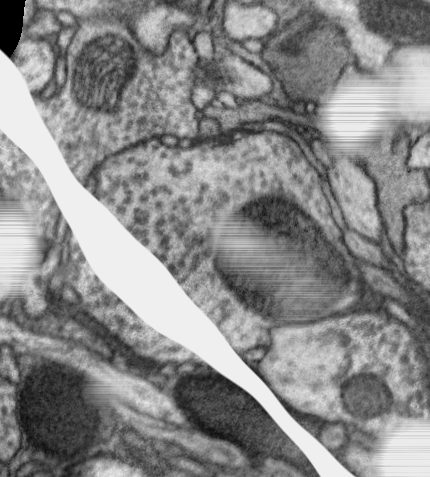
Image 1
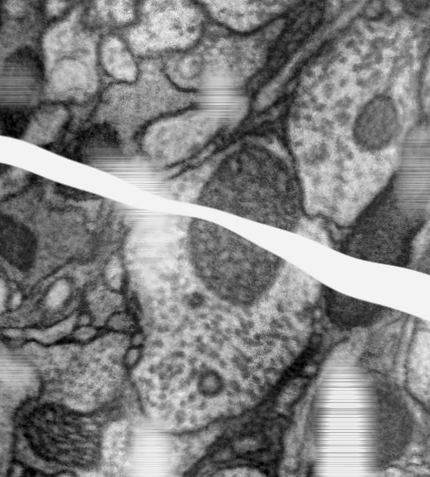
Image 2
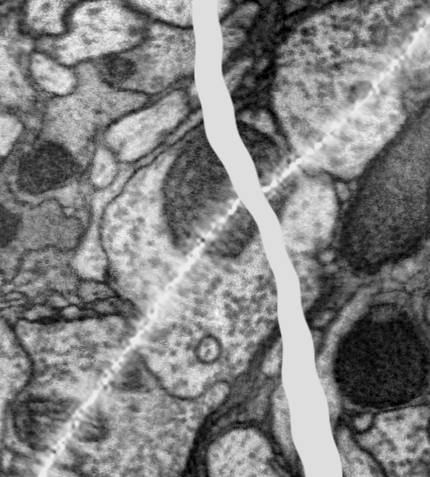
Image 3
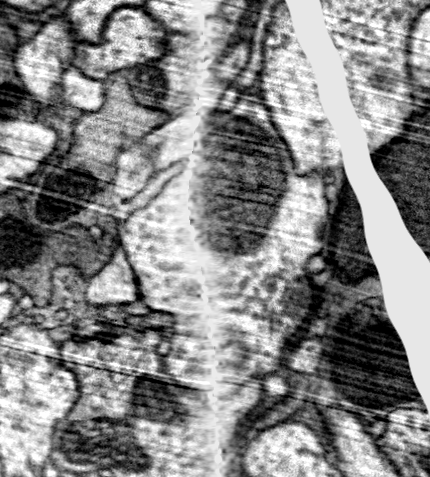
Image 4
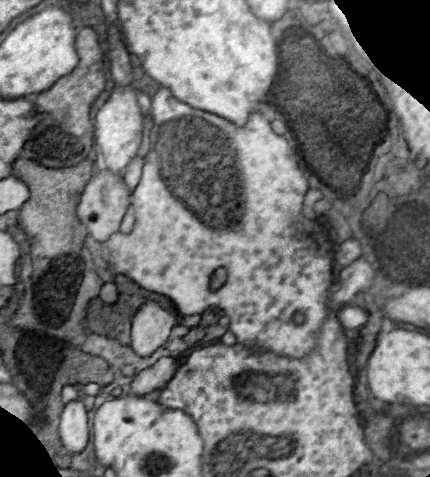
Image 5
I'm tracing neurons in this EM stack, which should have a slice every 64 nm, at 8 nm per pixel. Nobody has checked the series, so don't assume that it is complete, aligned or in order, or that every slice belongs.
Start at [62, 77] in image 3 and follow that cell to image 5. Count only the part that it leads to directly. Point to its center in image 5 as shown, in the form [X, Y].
[11, 193]

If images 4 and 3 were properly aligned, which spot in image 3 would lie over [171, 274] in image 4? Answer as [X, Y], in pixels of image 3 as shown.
[141, 261]

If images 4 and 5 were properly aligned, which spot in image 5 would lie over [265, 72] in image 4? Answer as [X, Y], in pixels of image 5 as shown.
[156, 72]

